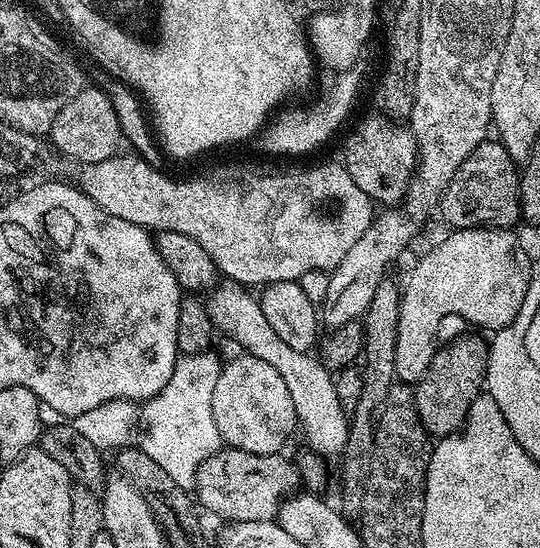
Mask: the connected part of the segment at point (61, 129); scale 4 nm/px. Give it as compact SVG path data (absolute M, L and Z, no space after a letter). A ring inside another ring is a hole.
M82 87L75 96L55 115L51 140L65 157L77 161L78 166L103 163L103 159L118 156L123 134L114 98L109 98L103 89Z

